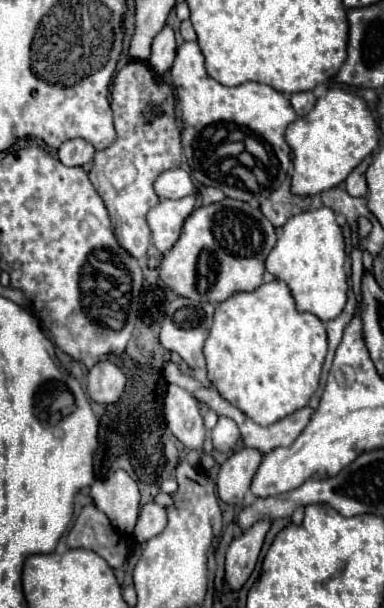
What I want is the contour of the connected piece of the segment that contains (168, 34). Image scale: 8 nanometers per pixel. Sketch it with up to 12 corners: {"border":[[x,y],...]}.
{"border":[[164,26],[152,42],[150,70],[162,78],[176,56],[174,32]]}

